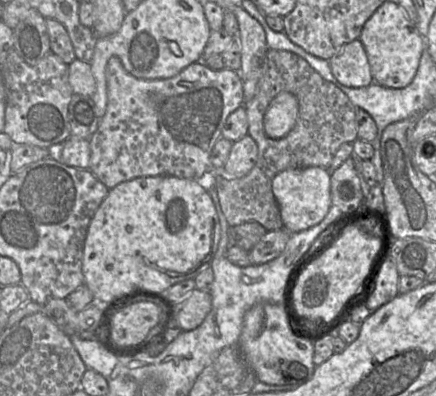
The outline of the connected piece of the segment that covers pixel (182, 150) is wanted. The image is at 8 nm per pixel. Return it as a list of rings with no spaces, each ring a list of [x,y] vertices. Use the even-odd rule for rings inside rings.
[[[112,56],[106,65],[107,105],[95,133],[90,137],[89,170],[110,190],[119,183],[141,176],[171,175],[200,179],[213,169],[210,153],[227,117],[244,106],[242,81],[237,71],[212,70],[202,61],[194,62],[177,75],[166,79],[145,80],[128,73],[121,60]]]

